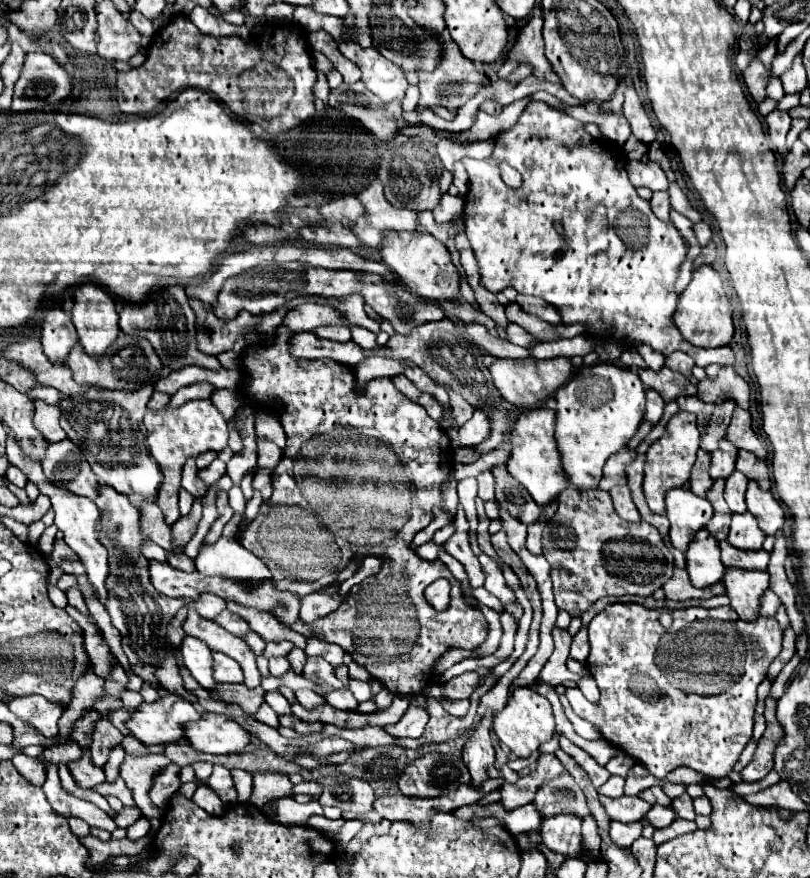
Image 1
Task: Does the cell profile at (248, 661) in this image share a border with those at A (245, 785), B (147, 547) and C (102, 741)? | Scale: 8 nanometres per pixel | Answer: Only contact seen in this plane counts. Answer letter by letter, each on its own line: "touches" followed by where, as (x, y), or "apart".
A: apart
B: apart
C: apart

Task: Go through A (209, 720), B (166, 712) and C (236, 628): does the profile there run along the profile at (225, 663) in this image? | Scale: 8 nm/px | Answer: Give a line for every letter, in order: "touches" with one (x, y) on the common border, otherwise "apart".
A: apart
B: apart
C: apart

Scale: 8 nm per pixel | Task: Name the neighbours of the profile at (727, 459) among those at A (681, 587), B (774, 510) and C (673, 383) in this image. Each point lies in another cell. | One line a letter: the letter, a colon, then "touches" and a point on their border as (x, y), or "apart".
A: apart
B: apart
C: apart

